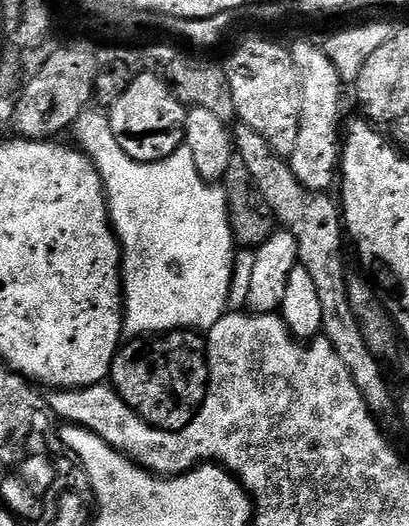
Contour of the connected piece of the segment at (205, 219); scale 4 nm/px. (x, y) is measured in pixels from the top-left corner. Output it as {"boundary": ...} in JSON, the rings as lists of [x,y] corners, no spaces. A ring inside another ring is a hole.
{"boundary":[[[88,108],[86,113],[78,117],[73,126],[75,133],[74,144],[82,152],[87,154],[87,158],[95,164],[95,170],[98,171],[103,180],[103,192],[107,195],[107,212],[110,216],[112,226],[115,230],[115,236],[119,239],[121,250],[121,276],[123,278],[123,332],[128,338],[146,337],[156,333],[169,333],[173,329],[190,329],[192,331],[206,331],[221,319],[224,313],[228,312],[229,305],[227,300],[231,297],[231,268],[235,265],[235,249],[237,242],[231,234],[231,214],[227,212],[227,195],[218,184],[209,183],[197,171],[197,163],[193,163],[193,151],[186,147],[181,147],[173,151],[164,161],[135,161],[117,143],[117,139],[111,130],[111,118],[106,112],[98,108]]]}

